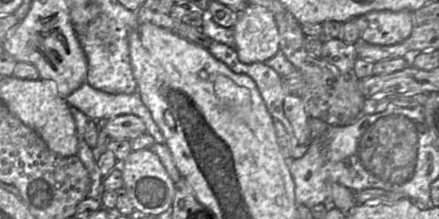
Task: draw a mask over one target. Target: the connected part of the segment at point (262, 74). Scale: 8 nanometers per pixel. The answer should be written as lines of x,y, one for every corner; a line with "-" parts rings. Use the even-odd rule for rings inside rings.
212,41
208,51
217,60
226,64
234,73
246,74
254,80
269,113
274,120
280,121
286,129
289,136
290,157
292,159
301,158
312,142
312,134
309,127
310,116
306,111
302,98
290,94
282,85
281,76
264,62
242,63
234,48
217,41

